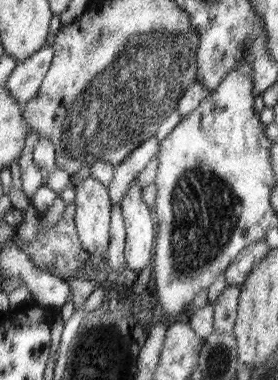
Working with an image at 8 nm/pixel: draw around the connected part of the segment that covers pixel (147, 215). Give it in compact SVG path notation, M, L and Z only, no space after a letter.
M133 181L126 190L119 206L127 226L127 248L124 250L127 267L139 272L145 269L156 246L153 207L143 201L141 187Z

